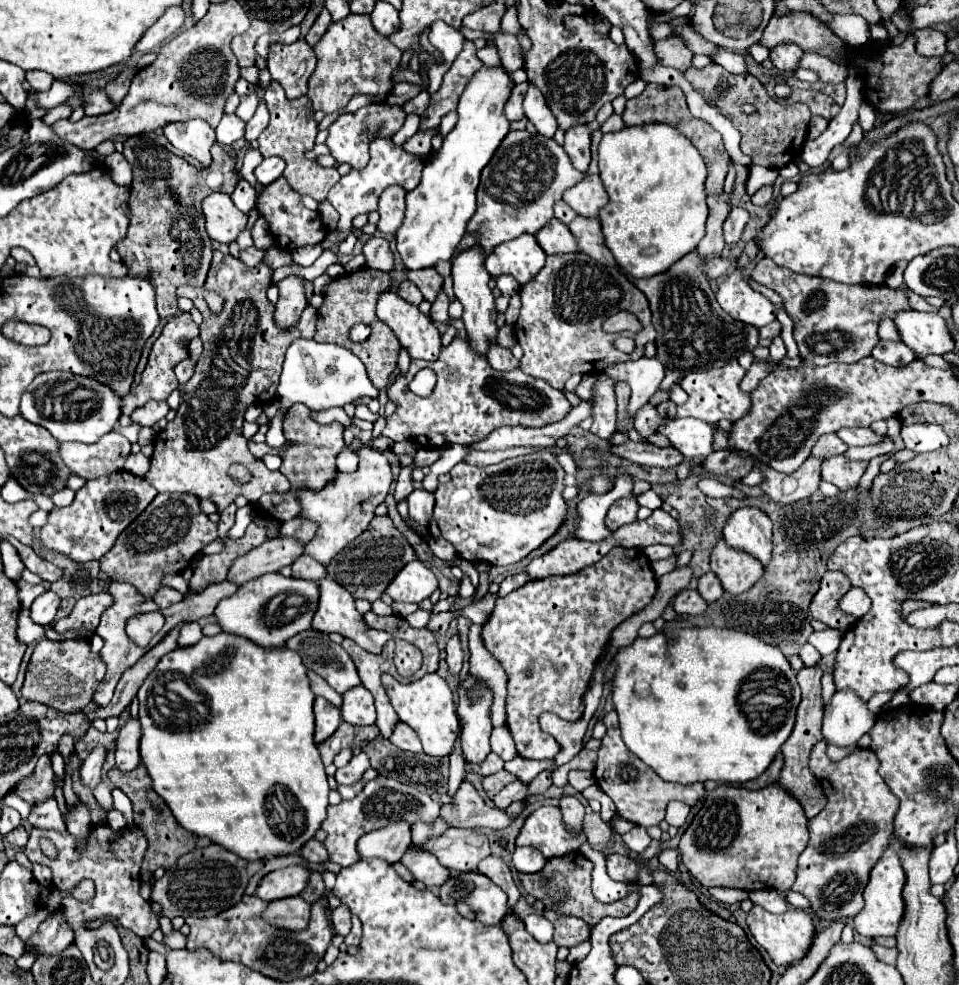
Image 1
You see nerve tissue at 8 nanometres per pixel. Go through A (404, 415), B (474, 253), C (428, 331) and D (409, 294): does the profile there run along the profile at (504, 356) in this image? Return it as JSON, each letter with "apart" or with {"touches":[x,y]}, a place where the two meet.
{"A":{"touches":[498,369]},"B":{"touches":[488,345]},"C":"apart","D":"apart"}

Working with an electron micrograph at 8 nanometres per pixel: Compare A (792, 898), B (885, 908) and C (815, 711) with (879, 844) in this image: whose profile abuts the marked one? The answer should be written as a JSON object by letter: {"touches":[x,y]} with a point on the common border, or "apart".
{"A":{"touches":[802,894]},"B":{"touches":[866,883]},"C":{"touches":[817,780]}}

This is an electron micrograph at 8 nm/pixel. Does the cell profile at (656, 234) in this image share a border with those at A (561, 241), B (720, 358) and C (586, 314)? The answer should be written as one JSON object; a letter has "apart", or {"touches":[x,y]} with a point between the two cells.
{"A":"apart","B":{"touches":[667,270]},"C":{"touches":[621,270]}}

